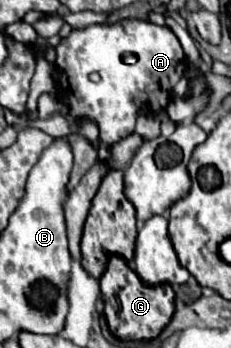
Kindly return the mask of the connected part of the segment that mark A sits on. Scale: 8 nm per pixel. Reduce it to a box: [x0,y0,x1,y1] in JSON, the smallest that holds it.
[57,20,187,160]

